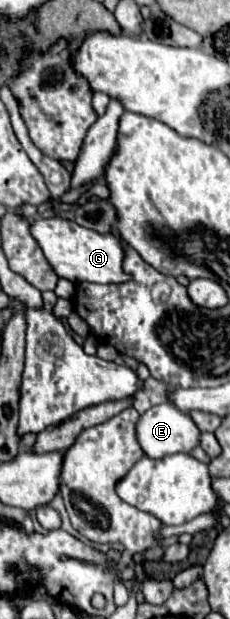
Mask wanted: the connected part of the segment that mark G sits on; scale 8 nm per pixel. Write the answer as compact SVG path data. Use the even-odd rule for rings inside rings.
M59 216L37 220L31 224L31 234L39 242L47 262L53 266L57 276L75 282L97 282L97 284L121 284L131 280L123 270L125 246L117 234L99 234L83 228L77 222L63 220Z

